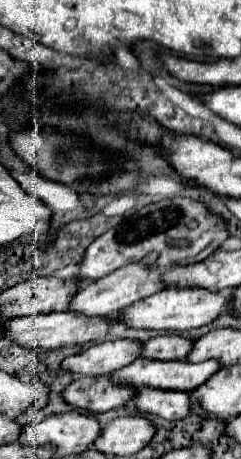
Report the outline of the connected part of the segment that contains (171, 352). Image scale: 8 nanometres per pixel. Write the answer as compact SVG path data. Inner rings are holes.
M164 333L154 339L148 339L142 347L142 357L152 359L186 359L186 355L192 351L194 341L184 335Z

